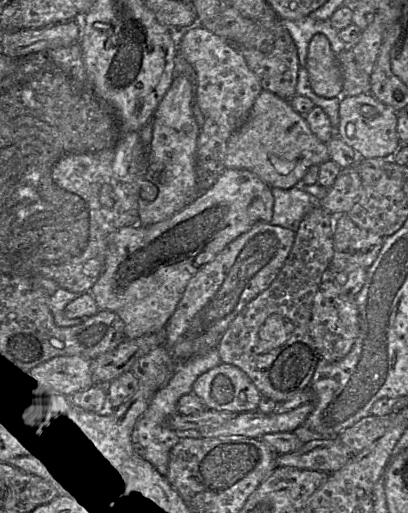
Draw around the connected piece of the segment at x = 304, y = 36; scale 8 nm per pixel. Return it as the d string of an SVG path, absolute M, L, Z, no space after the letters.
M311 16L299 20L279 20L295 43L300 67L305 68L310 41L318 34L322 34L327 38L331 50L336 55L345 50L344 44L338 37L338 31L331 26L329 21L319 21Z

